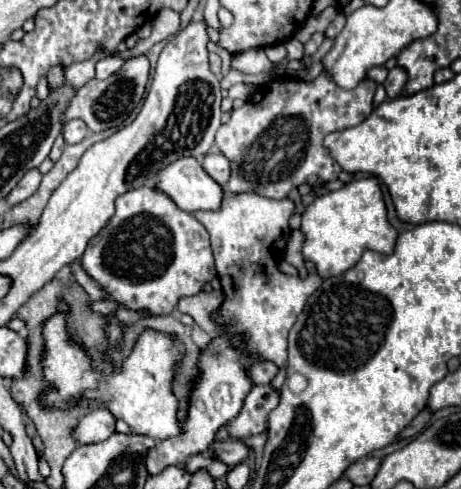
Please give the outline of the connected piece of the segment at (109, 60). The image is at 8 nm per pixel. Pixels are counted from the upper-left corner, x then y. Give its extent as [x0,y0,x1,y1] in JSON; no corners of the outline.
[96,54,124,80]

